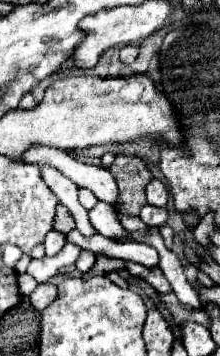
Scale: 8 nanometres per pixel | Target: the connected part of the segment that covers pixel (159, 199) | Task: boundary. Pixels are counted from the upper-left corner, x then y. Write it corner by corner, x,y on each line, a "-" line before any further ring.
153,178
153,180
147,184
145,194
147,194
147,202
149,202
151,206
163,208
163,206
167,204
167,200
169,200
169,192
167,192
165,184
163,184
159,178

